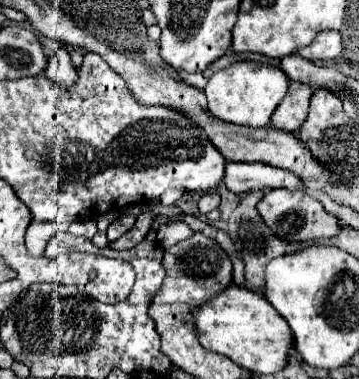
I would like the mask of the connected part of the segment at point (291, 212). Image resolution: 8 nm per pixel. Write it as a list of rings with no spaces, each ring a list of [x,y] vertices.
[[[270,190],[258,204],[258,214],[264,224],[272,230],[272,234],[286,242],[310,242],[332,238],[340,232],[340,226],[332,214],[324,210],[324,206],[312,198],[310,194],[290,194],[288,190]]]

